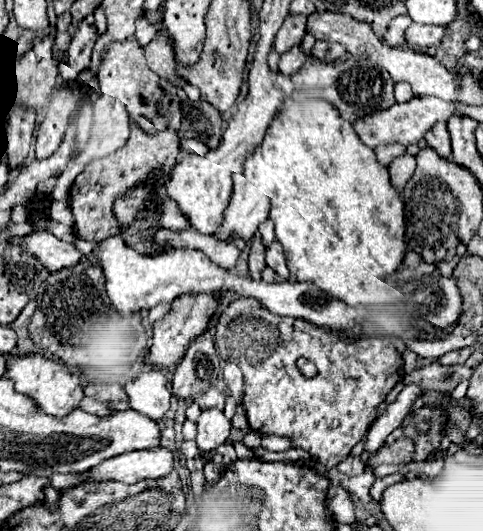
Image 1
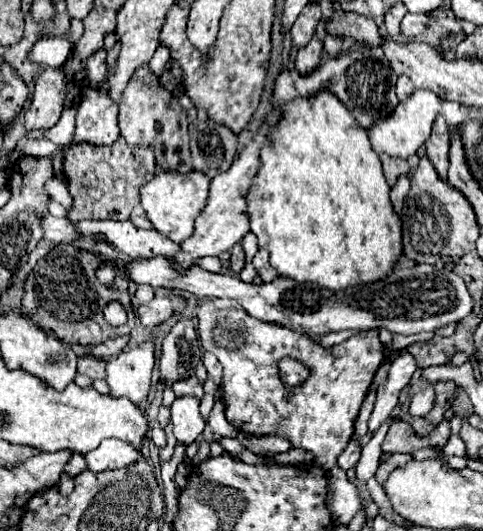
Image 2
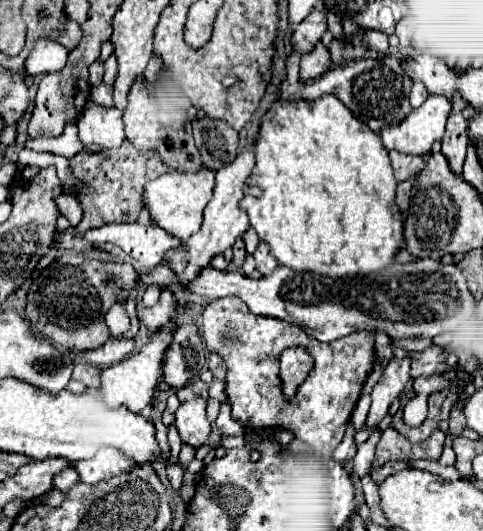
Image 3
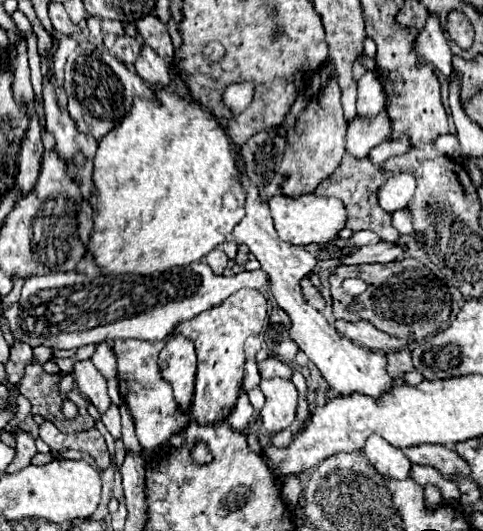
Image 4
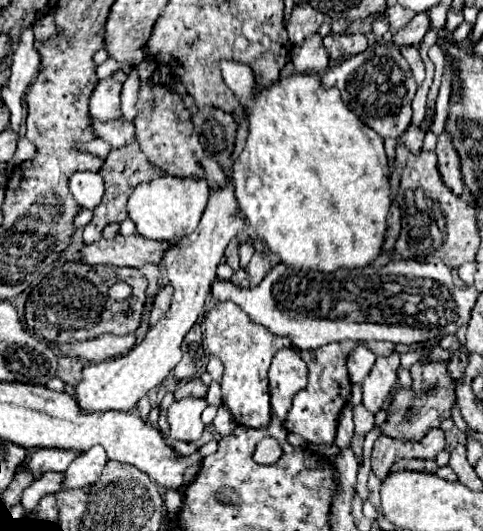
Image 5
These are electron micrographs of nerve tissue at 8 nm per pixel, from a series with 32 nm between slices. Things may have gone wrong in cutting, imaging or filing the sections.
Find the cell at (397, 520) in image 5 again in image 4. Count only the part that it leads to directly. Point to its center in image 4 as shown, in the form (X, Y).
(65, 488)

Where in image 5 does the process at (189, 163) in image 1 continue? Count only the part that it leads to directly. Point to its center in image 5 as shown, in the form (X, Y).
(165, 210)

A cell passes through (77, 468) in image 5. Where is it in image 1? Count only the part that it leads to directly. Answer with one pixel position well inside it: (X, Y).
(155, 463)

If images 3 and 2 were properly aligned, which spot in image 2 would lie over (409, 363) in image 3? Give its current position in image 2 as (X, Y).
(414, 356)

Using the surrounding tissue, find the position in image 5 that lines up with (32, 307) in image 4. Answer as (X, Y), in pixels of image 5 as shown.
(441, 294)

